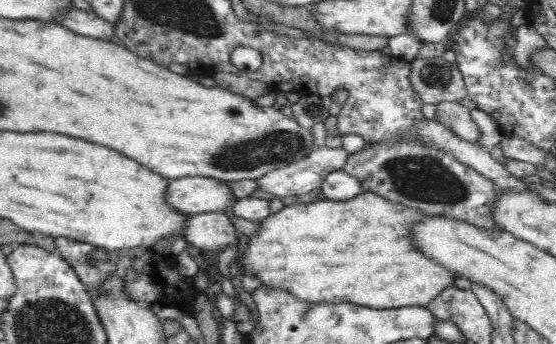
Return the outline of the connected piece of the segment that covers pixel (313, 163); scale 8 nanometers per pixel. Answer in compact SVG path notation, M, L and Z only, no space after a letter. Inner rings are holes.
M324 145L313 149L299 162L289 163L289 166L276 168L260 176L256 183L260 190L275 197L301 197L315 188L321 188L323 179L329 173L343 169L350 156L343 147L330 148Z

